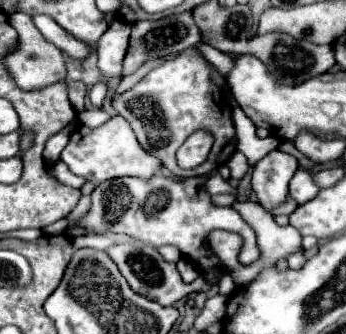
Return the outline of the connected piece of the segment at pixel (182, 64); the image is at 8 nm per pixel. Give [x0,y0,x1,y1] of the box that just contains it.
[111,49,237,177]

